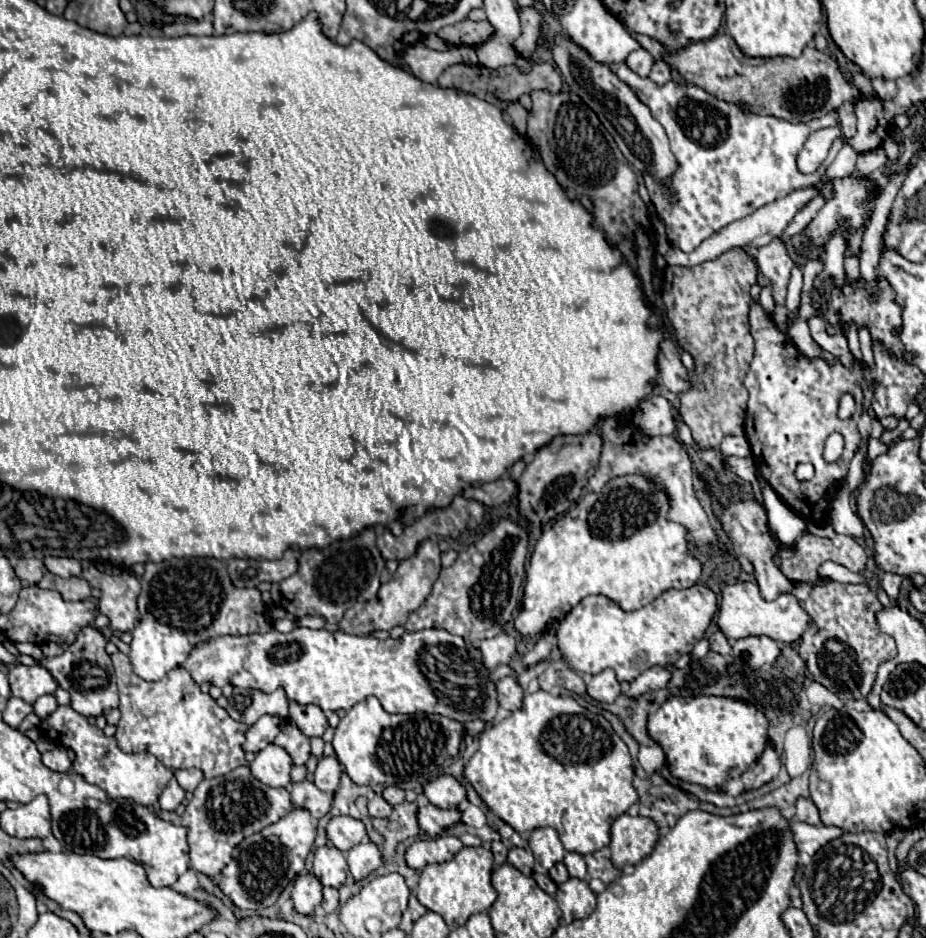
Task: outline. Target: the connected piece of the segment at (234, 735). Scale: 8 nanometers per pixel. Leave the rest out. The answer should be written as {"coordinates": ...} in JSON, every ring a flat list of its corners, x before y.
{"coordinates":[[117,652,111,658,121,700,121,720,115,738,123,752,151,752,171,770,201,768,205,778,223,776,247,764,243,742,249,726,233,720,209,694,203,694,183,666,169,670,169,676,159,682,147,682,133,672,127,654]]}

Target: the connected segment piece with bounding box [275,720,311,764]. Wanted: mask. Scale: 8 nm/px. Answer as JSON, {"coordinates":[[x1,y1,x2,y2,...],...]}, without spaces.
{"coordinates":[[291,720,283,724,279,736,275,738,275,744,283,746,289,752,289,756,293,758,293,764,305,764,311,754,309,738]]}

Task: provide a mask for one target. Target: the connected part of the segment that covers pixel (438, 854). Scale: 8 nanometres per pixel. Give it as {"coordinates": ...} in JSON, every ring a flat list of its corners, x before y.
{"coordinates":[[455,836,445,838,431,838,431,840,417,840,405,852,405,862,409,868,423,870,427,864,433,862,447,862,463,848,461,840]]}

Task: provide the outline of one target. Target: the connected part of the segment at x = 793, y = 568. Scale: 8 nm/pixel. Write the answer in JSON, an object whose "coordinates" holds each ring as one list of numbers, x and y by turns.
{"coordinates":[[803,534,797,542,795,556,781,560,781,572,791,582,815,584,819,580,817,568,825,560,843,564,849,570,865,570,867,554,863,546,859,546,851,536,835,536,829,540,813,534]]}

